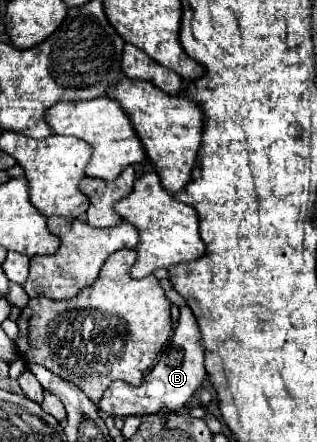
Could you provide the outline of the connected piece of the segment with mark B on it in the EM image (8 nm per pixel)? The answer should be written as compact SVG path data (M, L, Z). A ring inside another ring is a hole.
M185 305L185 307L179 307L179 321L177 321L175 333L171 337L171 343L161 353L155 369L143 379L143 385L127 387L127 383L115 381L109 385L109 389L105 391L105 395L97 403L97 407L111 417L147 415L147 413L157 413L157 411L177 411L177 409L183 409L185 403L191 399L191 395L201 387L201 381L205 379L205 375L207 373L203 367L203 347L199 341L199 327L197 327L193 311Z

